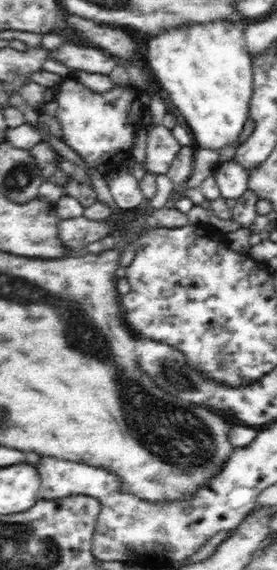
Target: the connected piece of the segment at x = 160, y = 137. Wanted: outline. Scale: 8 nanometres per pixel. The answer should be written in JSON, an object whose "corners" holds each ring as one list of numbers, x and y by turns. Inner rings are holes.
{"corners":[[145,108,143,120,142,127,147,134,145,159,147,170,152,176,167,174,172,160,176,158,176,154,180,150,180,144,178,144,170,129,162,124,151,124,151,113]]}

